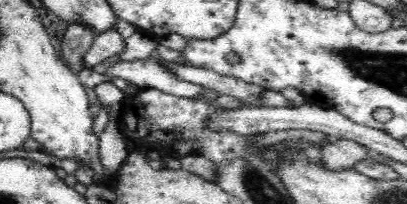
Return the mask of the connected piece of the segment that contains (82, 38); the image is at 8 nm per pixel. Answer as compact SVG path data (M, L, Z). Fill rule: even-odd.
M70 23L61 40L61 50L68 69L78 74L86 70L83 59L90 50L96 33L86 25Z

